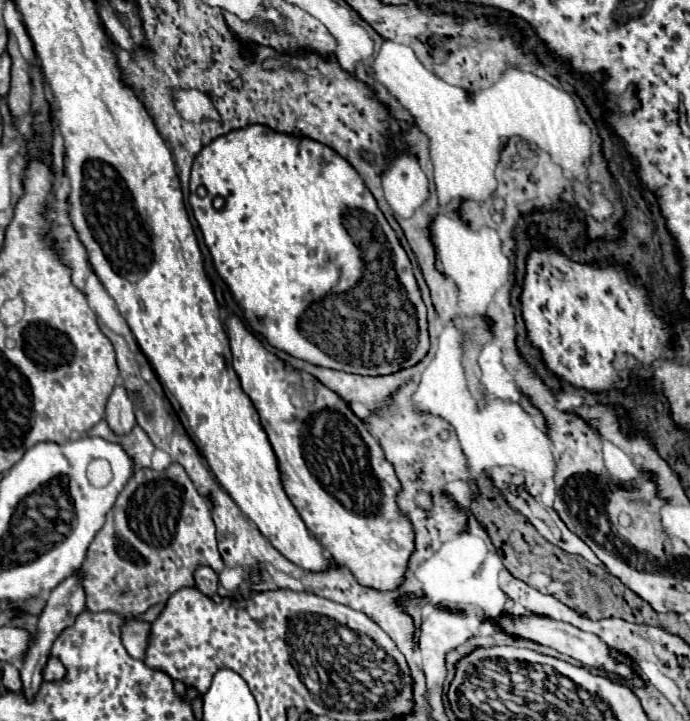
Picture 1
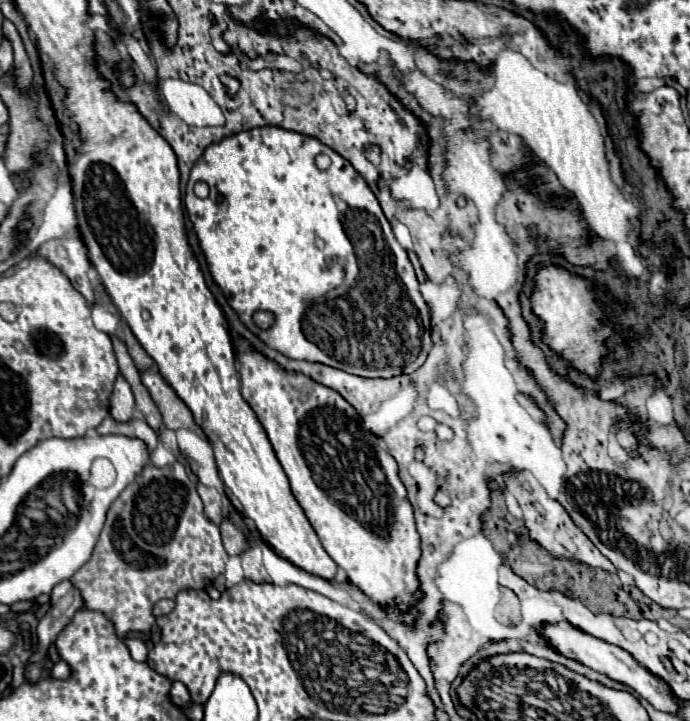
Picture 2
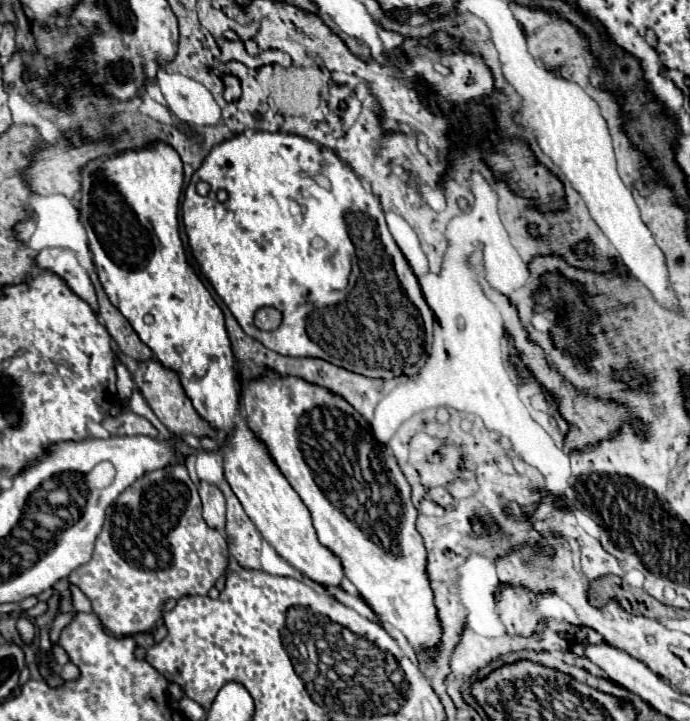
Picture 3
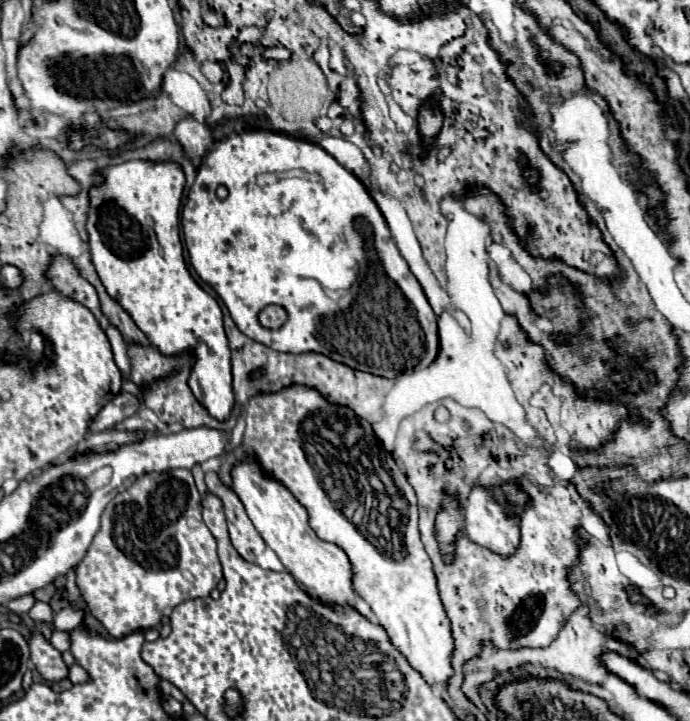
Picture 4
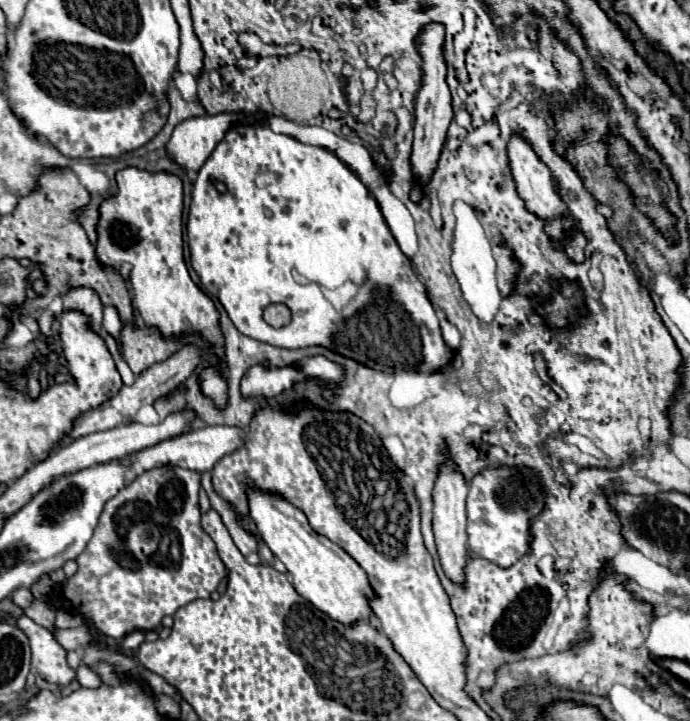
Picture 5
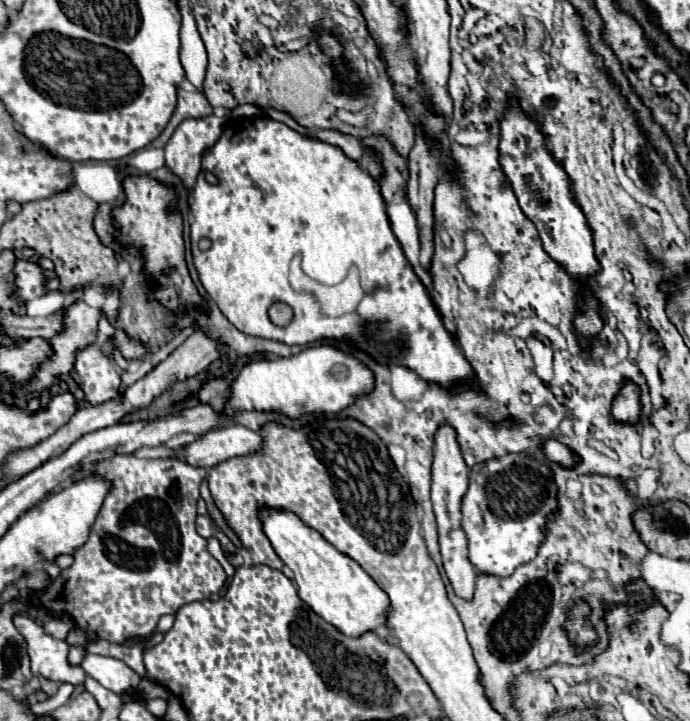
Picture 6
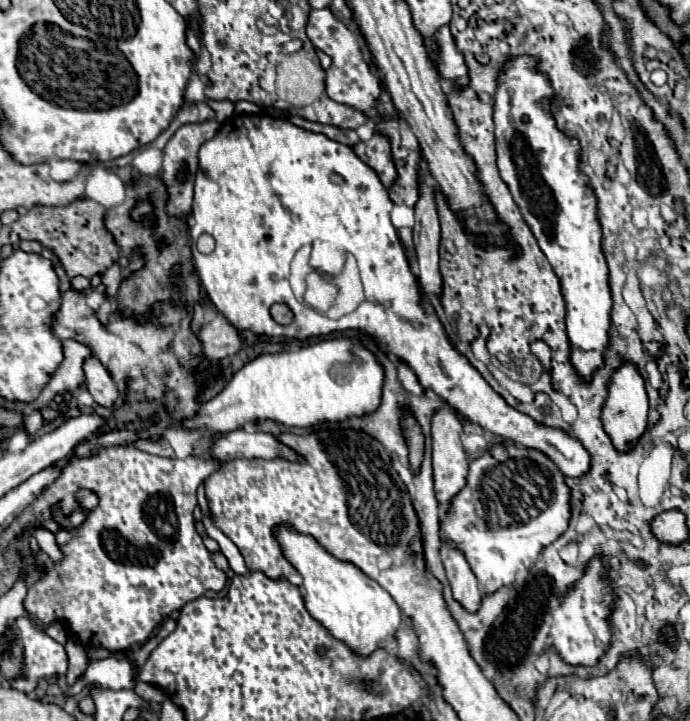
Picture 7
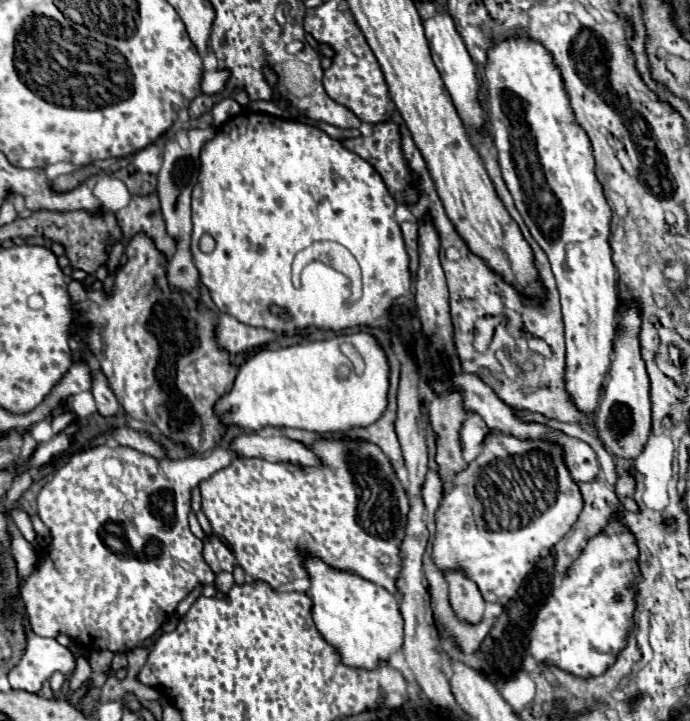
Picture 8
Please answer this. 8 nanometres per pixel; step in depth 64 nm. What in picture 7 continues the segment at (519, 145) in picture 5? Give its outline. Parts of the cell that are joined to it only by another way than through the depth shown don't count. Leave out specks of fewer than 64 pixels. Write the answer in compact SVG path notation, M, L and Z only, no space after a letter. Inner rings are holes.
M518 56L514 58L512 62L508 62L508 66L500 72L500 84L498 84L498 90L496 90L496 104L494 104L494 124L496 124L496 154L498 154L498 170L500 170L500 176L502 180L508 184L526 224L530 226L530 230L534 232L538 244L540 244L540 250L546 254L546 258L550 260L552 268L556 270L556 274L560 276L560 282L562 282L562 294L564 294L564 300L566 300L566 328L568 328L568 338L570 338L570 346L572 346L572 364L574 368L580 372L582 378L590 378L590 374L600 368L602 364L602 354L608 346L608 328L610 328L610 308L612 308L612 300L610 300L610 288L608 288L608 266L604 264L604 256L600 252L600 224L596 220L596 200L592 196L592 192L586 188L586 178L582 176L582 172L578 170L578 142L576 140L570 140L566 138L554 124L554 118L550 116L550 112L546 108L542 108L540 100L546 98L550 100L552 98L552 88L546 80L544 74L540 74L536 70L536 60L532 56Z

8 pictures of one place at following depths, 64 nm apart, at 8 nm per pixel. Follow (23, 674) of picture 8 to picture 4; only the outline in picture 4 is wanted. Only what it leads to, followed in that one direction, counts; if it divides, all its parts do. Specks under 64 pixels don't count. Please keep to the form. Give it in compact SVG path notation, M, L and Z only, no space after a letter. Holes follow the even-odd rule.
M34 634L30 640L32 650L32 662L48 682L58 682L68 676L68 666L62 662L62 654L52 648L48 640L44 640L42 634Z

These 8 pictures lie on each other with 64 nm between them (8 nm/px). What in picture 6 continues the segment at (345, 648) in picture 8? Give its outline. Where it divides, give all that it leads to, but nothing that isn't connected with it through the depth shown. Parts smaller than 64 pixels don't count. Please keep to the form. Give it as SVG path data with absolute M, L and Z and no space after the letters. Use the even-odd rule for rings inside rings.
M260 506L258 516L274 552L294 572L298 596L318 616L334 624L346 636L360 636L384 624L388 596L384 596L384 590L378 588L378 584L360 568L360 564L338 552L328 540L324 540L324 536L304 524L300 516L290 510Z

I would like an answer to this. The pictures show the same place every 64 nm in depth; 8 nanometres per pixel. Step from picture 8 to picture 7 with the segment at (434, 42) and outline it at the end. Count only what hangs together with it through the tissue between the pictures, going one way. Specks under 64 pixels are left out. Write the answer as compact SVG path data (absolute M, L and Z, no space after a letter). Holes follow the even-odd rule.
M444 26L440 28L440 32L436 32L436 40L440 44L440 54L438 54L438 70L440 76L456 82L456 84L466 84L466 64L464 58L460 56L460 52L456 52L456 44L450 36L450 28Z

